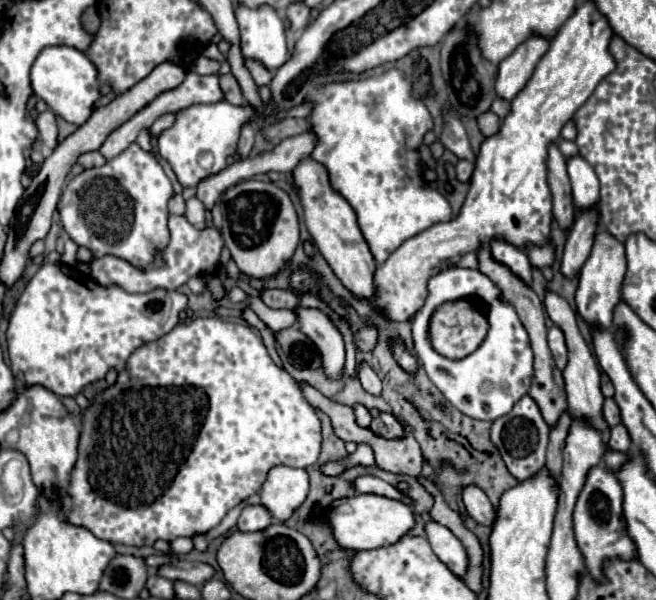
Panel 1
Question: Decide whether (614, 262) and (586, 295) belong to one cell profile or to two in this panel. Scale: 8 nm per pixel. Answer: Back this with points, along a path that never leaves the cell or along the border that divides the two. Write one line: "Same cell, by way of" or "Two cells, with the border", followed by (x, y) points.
Same cell, by way of (595, 276), (586, 291)

